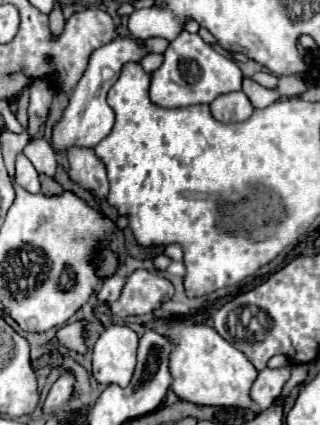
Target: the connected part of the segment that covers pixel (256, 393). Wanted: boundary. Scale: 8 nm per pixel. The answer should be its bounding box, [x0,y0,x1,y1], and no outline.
[250,367,290,409]

